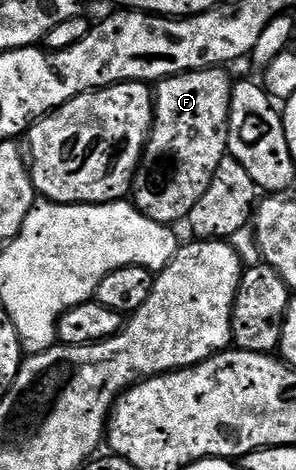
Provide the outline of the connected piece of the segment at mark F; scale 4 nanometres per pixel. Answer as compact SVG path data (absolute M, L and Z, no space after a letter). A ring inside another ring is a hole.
M207 67L201 71L191 71L185 75L175 75L162 79L154 87L154 114L152 132L148 134L148 144L144 146L144 156L136 170L136 182L130 192L134 206L150 221L169 225L187 220L188 214L202 201L202 193L210 189L218 165L228 155L228 118L234 79L227 75L224 67Z

